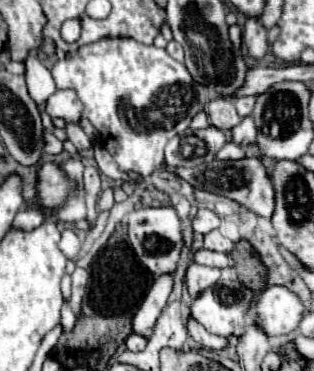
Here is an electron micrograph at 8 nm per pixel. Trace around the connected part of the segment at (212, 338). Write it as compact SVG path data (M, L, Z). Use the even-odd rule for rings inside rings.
M188 319L188 333L190 337L204 349L212 349L212 351L220 351L224 347L228 347L228 339L226 337L218 337L218 335L212 335L208 333L198 321L194 319Z

